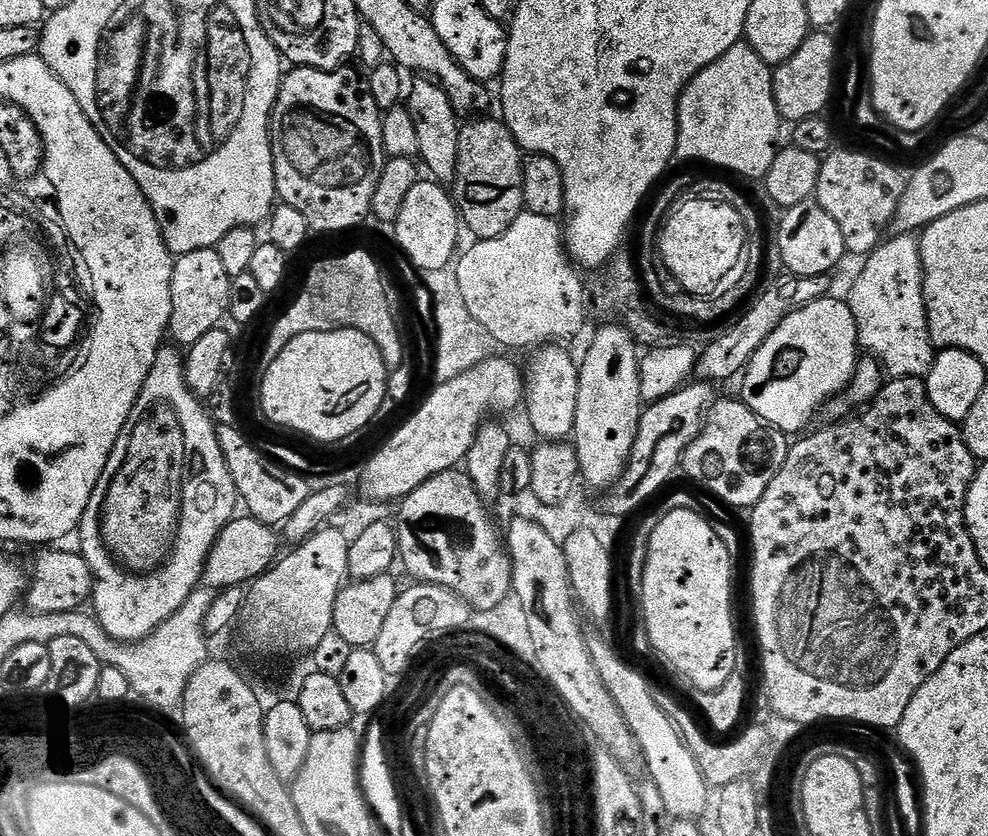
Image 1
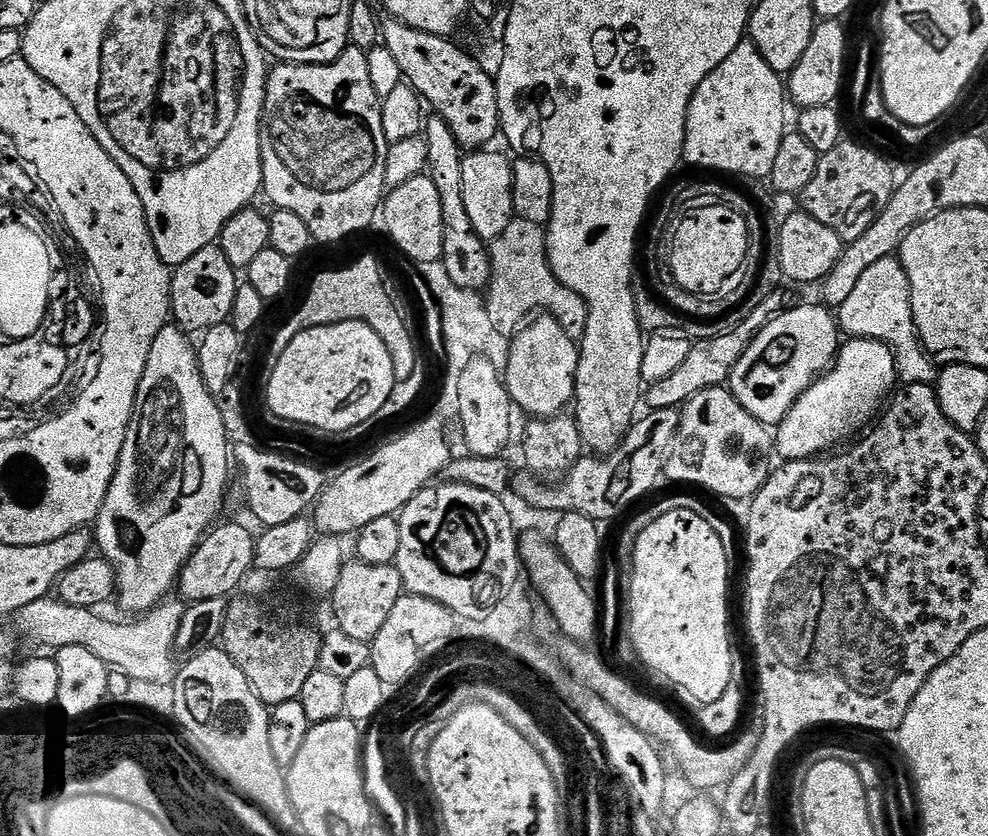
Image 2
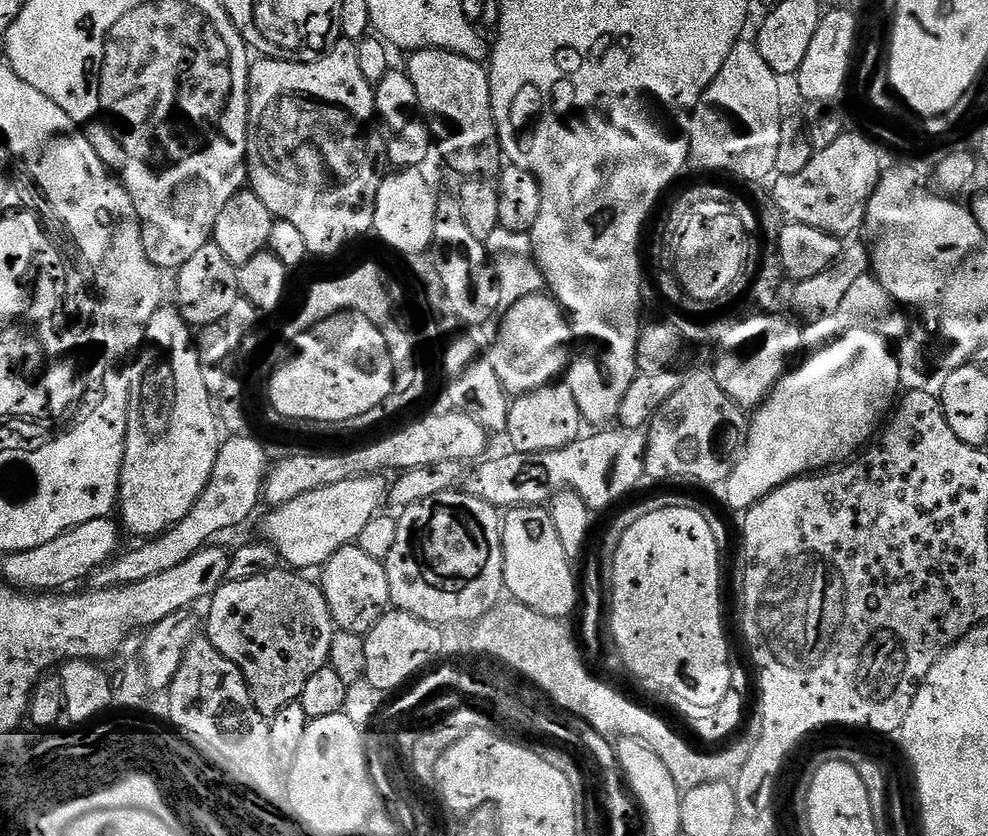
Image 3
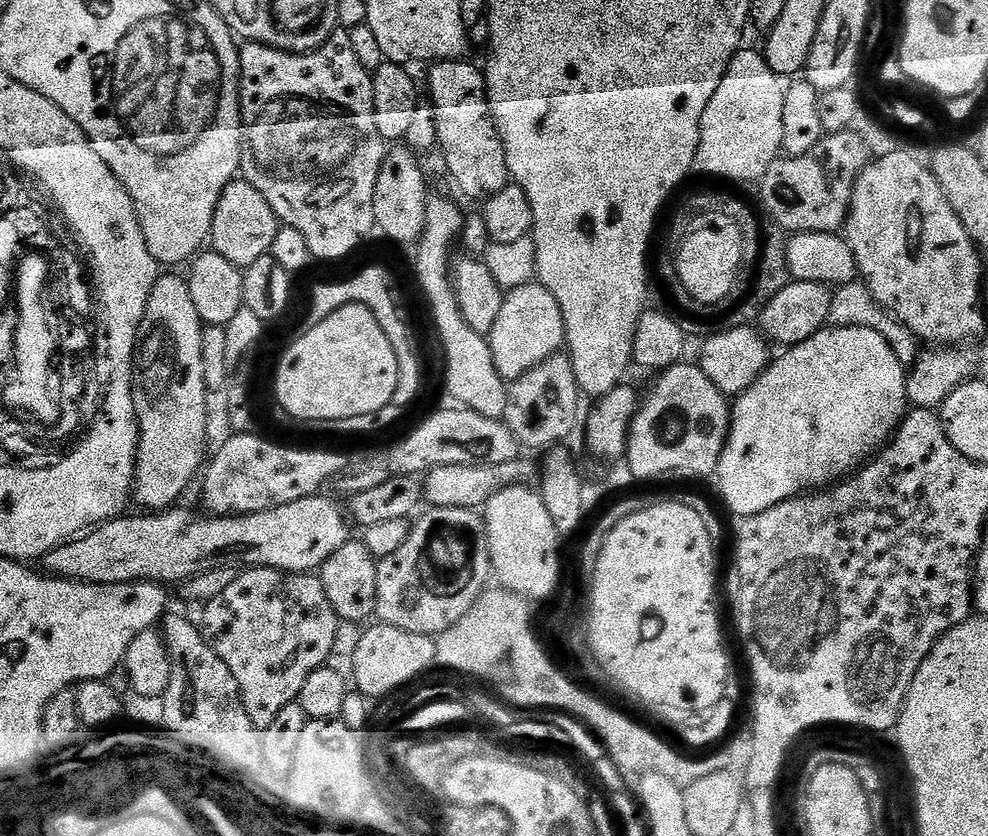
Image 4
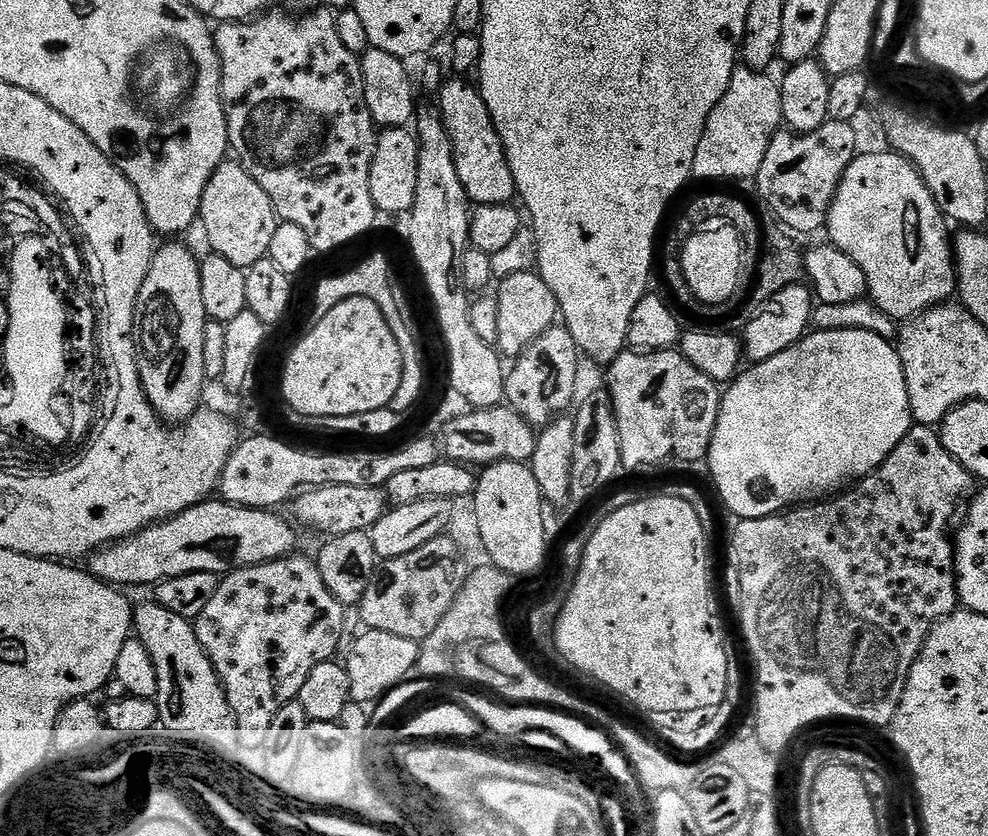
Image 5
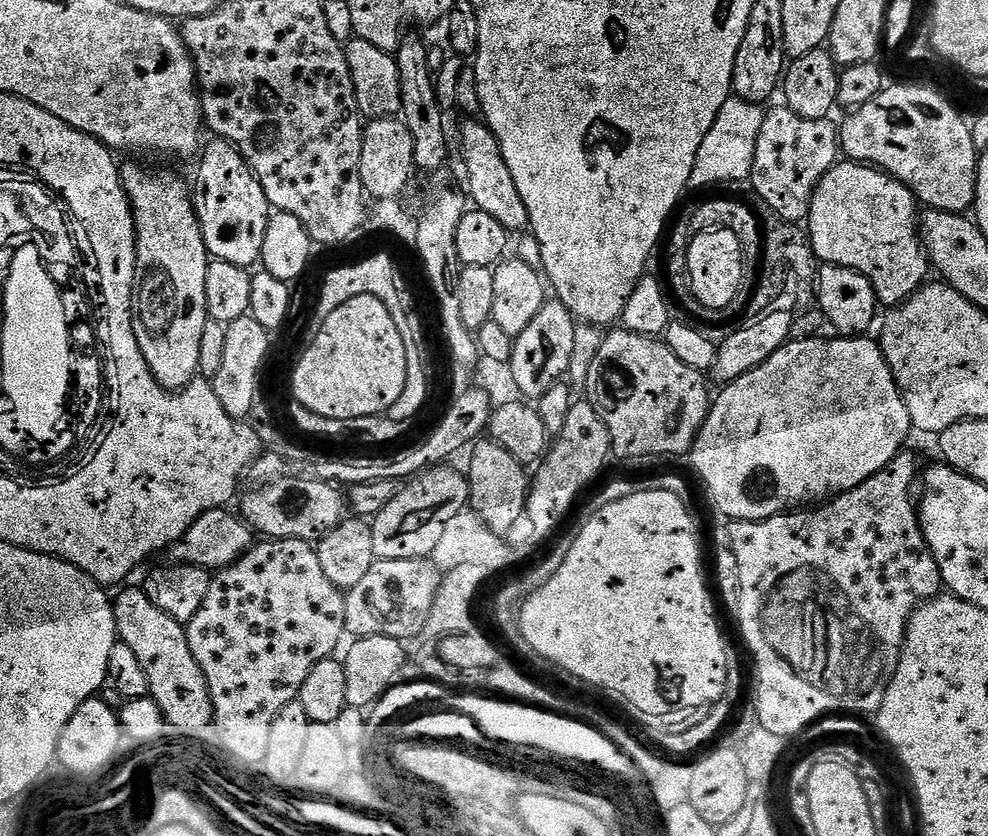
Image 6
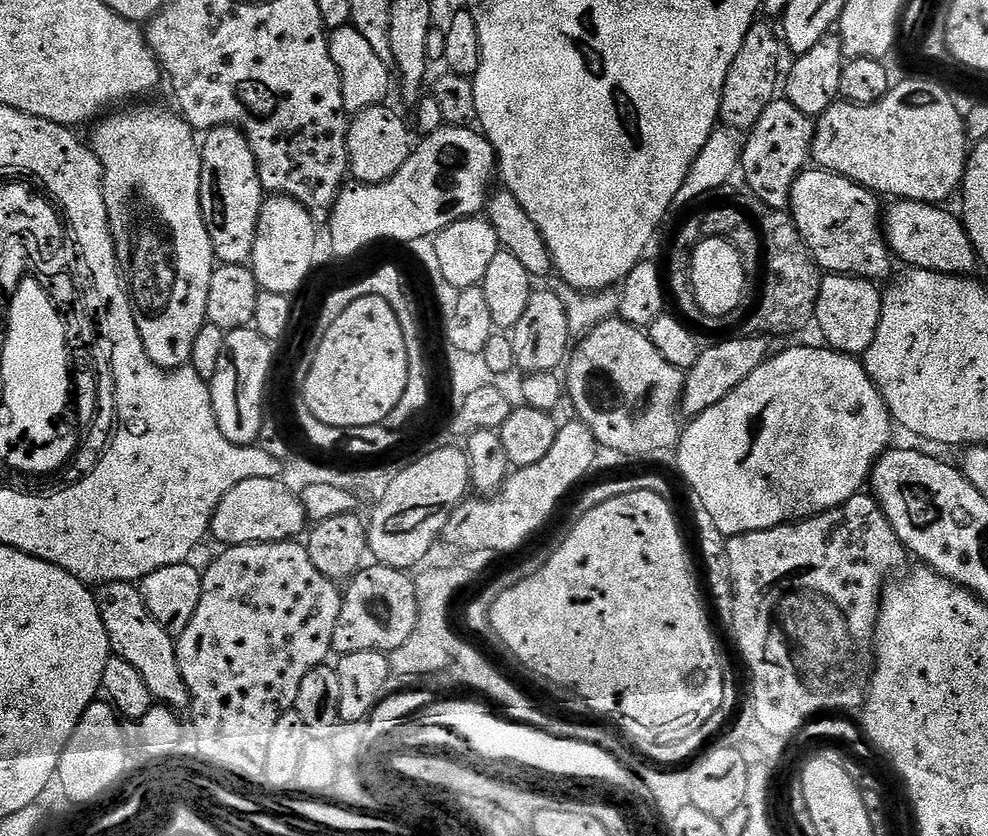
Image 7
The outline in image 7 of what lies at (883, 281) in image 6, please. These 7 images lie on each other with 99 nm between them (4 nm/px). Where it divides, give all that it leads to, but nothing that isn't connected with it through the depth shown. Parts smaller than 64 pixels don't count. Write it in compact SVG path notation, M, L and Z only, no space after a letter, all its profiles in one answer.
M813 167L811 170L801 172L794 182L790 211L798 226L798 234L802 234L806 246L812 252L821 270L837 276L863 276L865 280L881 282L880 280L887 281L893 275L894 257L887 240L884 239L880 203L882 200L877 193L863 188L858 182L833 172L825 172L822 168Z

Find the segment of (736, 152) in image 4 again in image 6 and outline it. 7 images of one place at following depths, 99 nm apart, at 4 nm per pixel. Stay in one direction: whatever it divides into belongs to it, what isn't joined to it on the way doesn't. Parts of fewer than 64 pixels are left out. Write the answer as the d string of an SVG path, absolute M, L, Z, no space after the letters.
M729 98L718 110L710 134L698 146L698 158L694 158L694 170L690 174L690 185L695 188L708 188L711 184L728 184L731 180L747 181L754 166L754 146L758 146L758 130L762 130L765 109L749 100Z

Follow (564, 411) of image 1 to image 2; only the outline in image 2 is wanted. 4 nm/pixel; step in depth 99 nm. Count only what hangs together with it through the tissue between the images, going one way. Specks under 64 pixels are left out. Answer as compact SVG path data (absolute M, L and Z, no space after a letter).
M540 314L525 323L508 346L508 365L502 373L504 385L513 405L532 418L559 416L573 403L576 395L576 371L580 361L577 341L559 325L554 317Z

